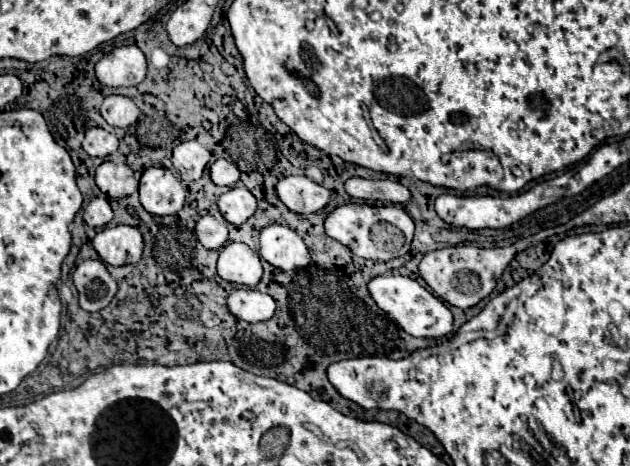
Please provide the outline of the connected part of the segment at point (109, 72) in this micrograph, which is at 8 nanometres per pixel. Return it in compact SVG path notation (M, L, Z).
M136 45L116 47L96 63L96 77L110 87L138 85L146 77L146 57Z

